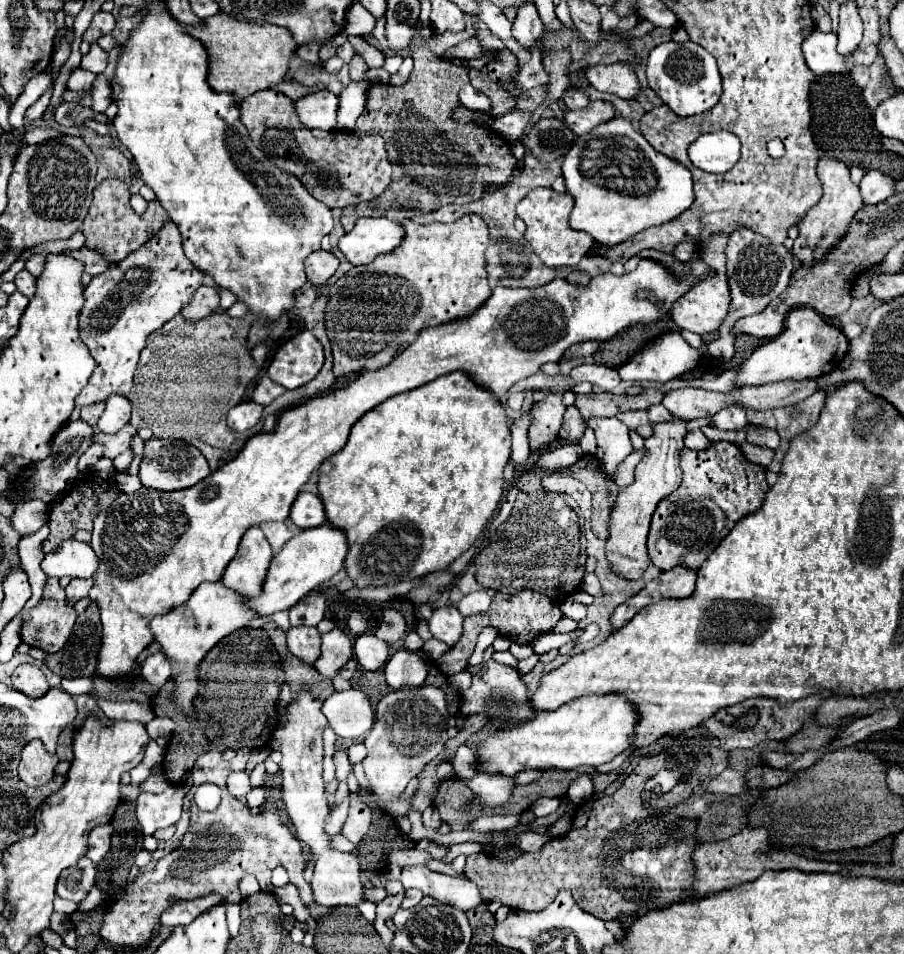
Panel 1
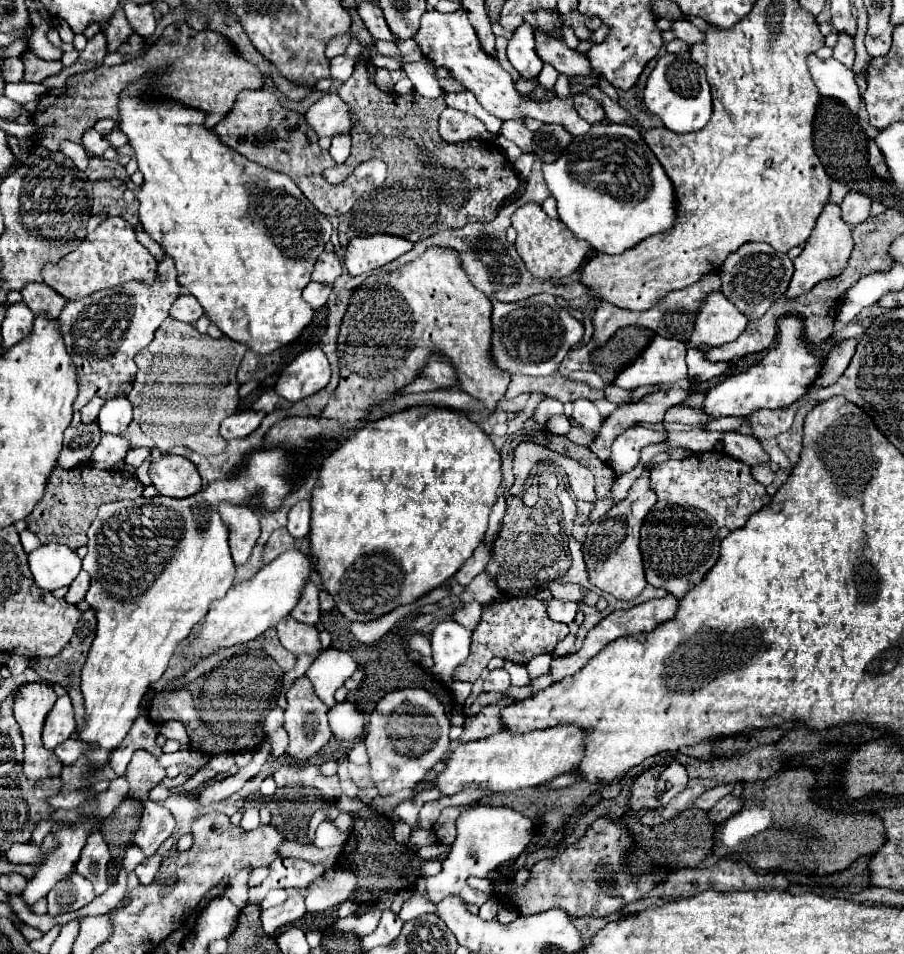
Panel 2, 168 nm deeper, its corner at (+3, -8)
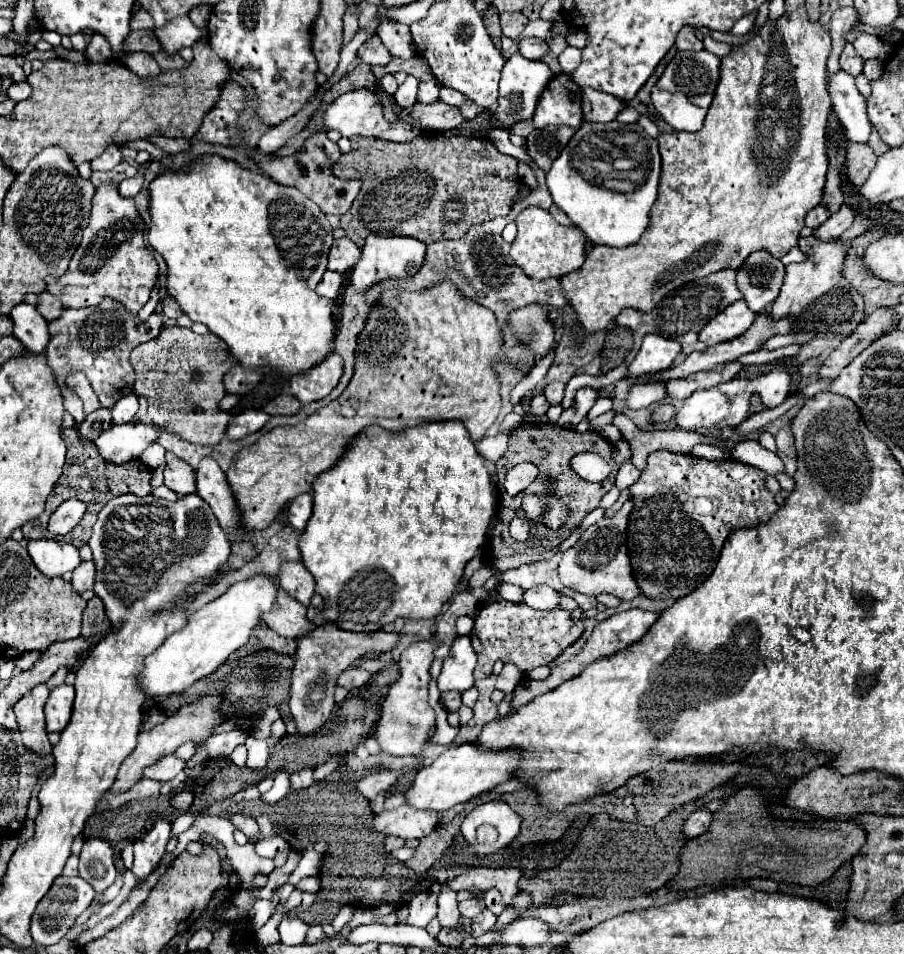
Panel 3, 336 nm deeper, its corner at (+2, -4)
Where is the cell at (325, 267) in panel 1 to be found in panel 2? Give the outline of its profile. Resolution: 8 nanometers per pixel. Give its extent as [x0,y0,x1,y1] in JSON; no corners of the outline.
[311,253,343,283]

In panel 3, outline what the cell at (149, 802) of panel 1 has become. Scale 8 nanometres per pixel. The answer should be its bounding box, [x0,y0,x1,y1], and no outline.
[132,819,170,881]

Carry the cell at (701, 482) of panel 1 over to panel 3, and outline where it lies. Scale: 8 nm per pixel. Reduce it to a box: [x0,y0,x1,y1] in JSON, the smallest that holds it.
[626,451,778,599]

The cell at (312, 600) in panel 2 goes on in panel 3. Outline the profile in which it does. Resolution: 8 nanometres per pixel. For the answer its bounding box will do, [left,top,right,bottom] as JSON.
[278,561,314,605]

